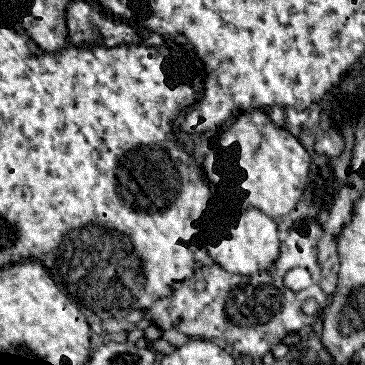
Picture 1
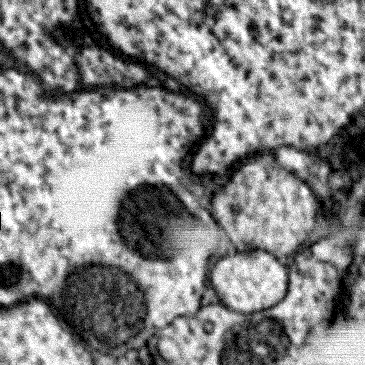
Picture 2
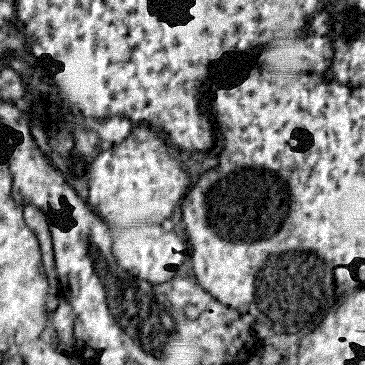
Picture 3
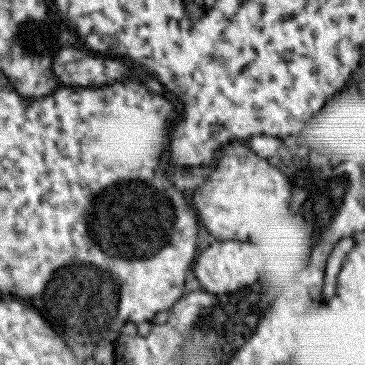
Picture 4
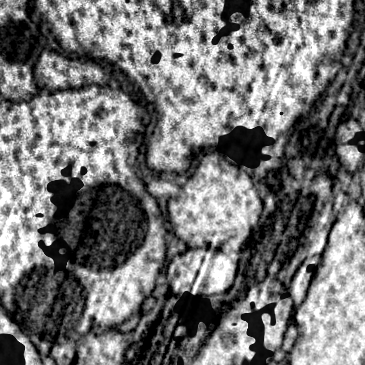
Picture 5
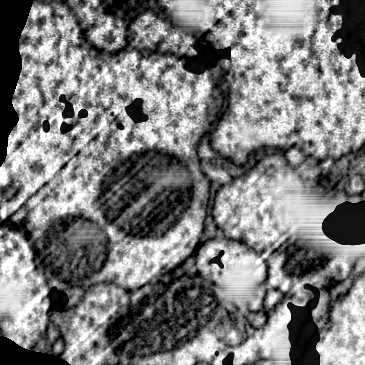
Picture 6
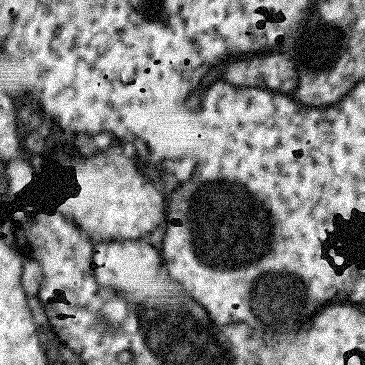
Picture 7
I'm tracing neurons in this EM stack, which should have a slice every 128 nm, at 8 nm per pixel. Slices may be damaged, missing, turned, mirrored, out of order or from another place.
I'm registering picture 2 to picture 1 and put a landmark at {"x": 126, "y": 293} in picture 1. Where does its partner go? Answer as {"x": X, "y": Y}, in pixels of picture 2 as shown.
{"x": 129, "y": 332}

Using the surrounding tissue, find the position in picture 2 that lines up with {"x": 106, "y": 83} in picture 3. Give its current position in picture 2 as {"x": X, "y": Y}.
{"x": 305, "y": 112}

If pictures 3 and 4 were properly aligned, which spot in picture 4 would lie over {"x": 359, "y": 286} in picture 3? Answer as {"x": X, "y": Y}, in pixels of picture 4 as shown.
{"x": 15, "y": 295}

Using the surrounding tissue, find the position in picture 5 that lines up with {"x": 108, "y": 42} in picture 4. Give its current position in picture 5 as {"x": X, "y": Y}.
{"x": 86, "y": 45}

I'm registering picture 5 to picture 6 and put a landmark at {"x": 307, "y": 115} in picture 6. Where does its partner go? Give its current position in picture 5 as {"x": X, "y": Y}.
{"x": 234, "y": 107}

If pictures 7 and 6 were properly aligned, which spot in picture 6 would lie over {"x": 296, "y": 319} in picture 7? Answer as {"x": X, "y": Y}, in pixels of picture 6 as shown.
{"x": 53, "y": 260}

